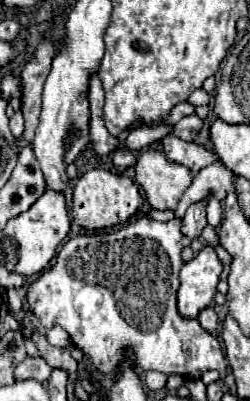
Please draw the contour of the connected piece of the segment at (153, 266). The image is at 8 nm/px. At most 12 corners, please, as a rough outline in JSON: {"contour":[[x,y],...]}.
{"contour":[[179,218],[73,236],[27,284],[105,374],[225,372],[177,310]]}

